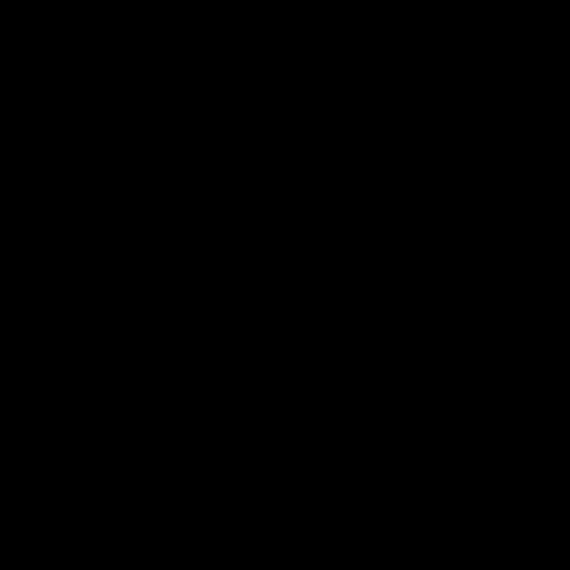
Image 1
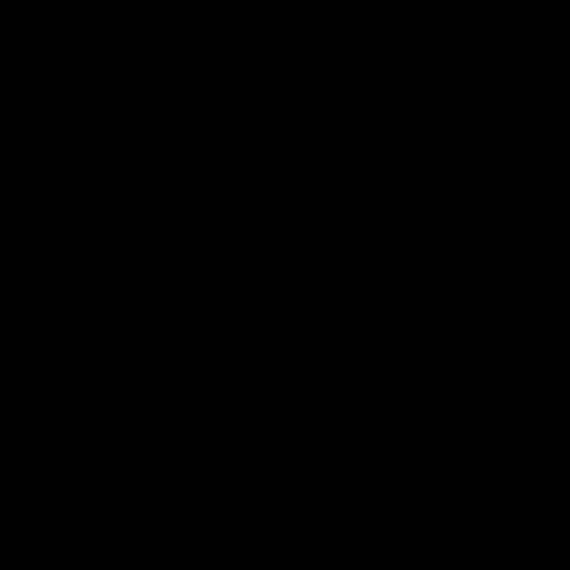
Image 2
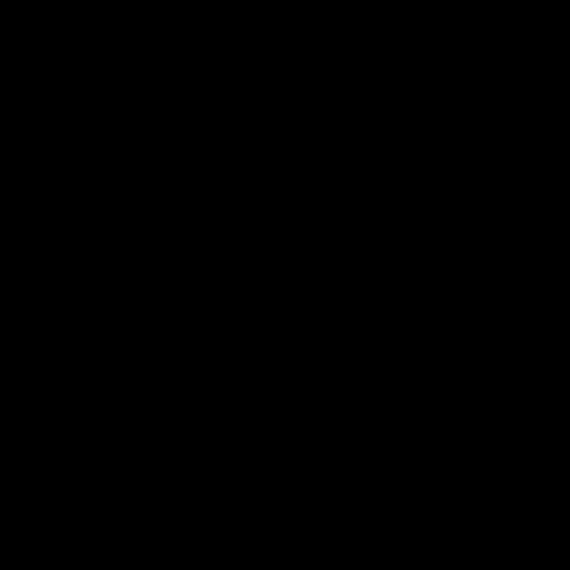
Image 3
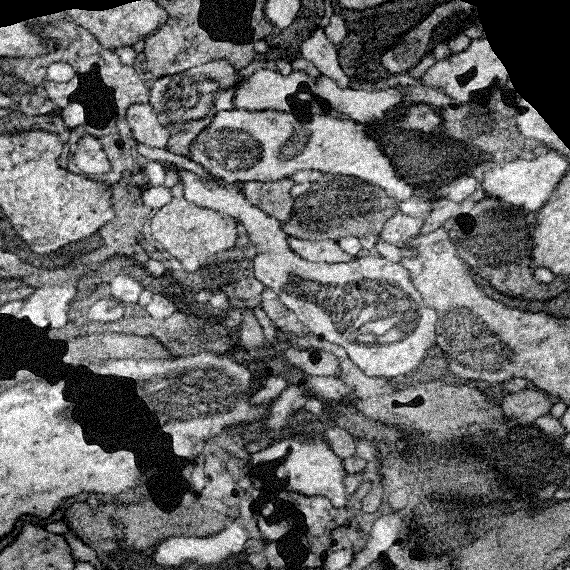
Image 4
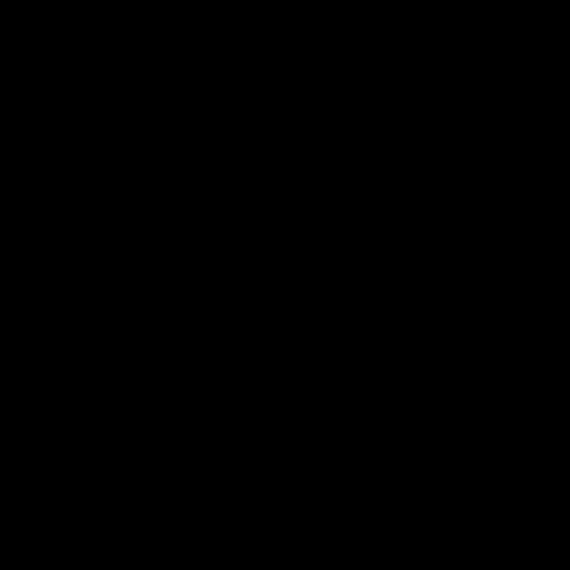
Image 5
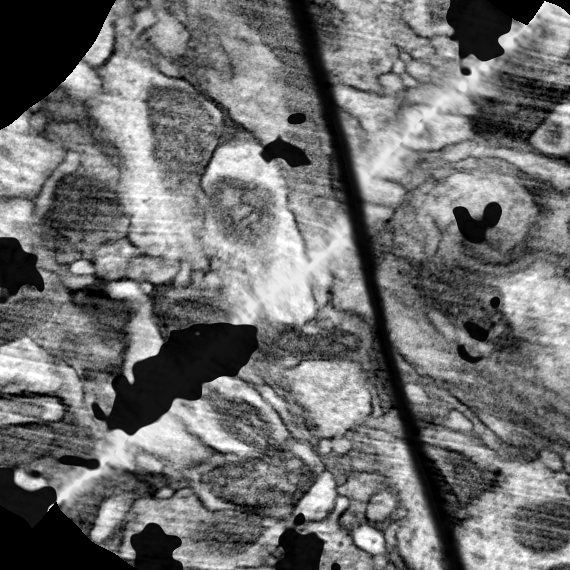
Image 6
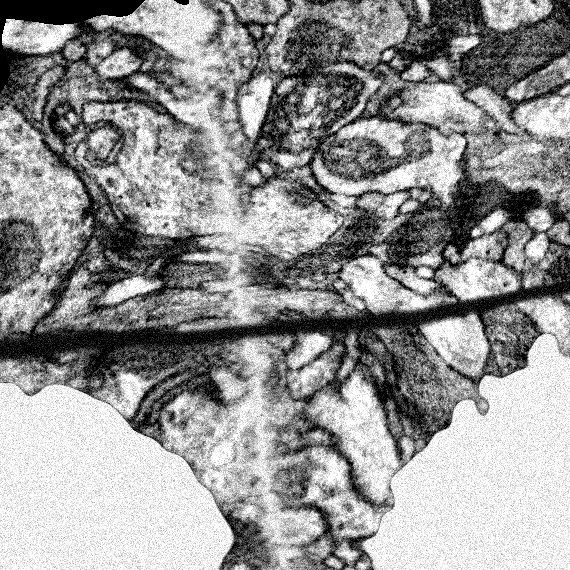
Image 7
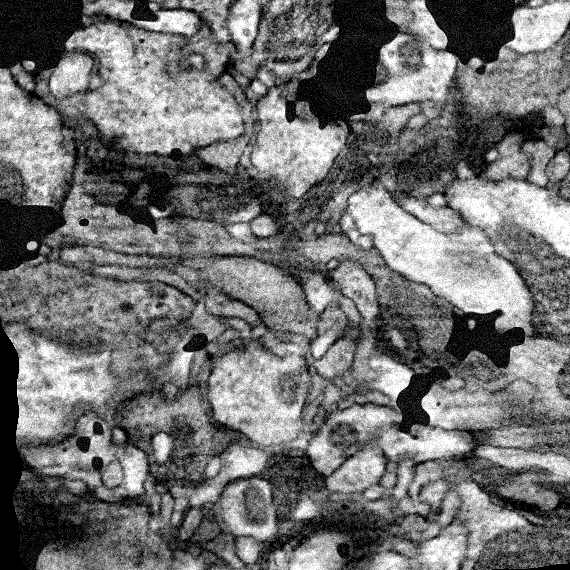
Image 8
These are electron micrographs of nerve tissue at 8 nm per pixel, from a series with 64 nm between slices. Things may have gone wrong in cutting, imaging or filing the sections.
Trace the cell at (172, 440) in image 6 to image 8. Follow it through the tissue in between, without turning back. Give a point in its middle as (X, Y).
(428, 22)

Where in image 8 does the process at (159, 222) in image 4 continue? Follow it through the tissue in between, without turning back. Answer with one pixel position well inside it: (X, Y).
(298, 141)

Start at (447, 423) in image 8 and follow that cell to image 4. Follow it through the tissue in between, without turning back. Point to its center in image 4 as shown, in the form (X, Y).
(304, 463)

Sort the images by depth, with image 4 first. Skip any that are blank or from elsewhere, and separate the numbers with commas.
4, 6, 7, 8

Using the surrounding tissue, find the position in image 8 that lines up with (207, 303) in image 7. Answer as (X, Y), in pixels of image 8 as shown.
(220, 238)

